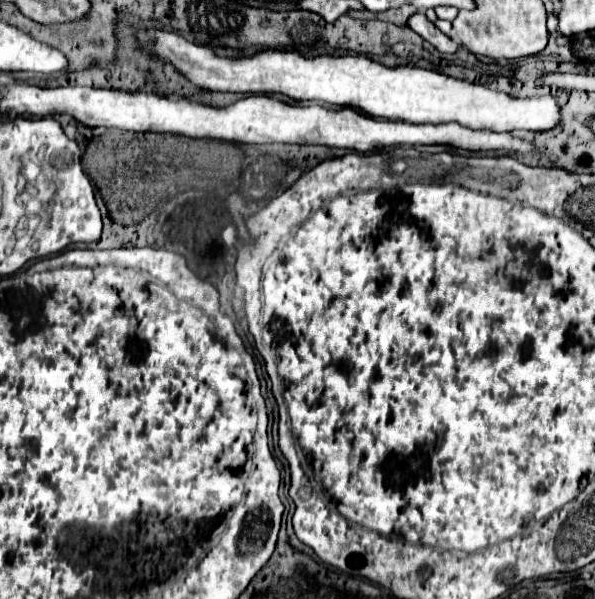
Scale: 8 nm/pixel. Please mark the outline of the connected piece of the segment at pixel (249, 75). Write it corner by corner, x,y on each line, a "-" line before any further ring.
147,31
145,35
139,33
139,39
147,43
153,53
161,59
171,61
179,71
195,81
195,85
205,87
209,91
237,91
237,93
283,93
295,101
323,101
331,105
349,105
371,117
391,119
391,121
407,121
407,123
449,123
457,121
469,129
491,129
491,131
551,131
561,125
563,113
559,99
555,95
541,95
541,97
513,97
509,93
493,91
485,85
469,83
463,79
447,77
427,69
413,69
413,67
395,67
389,69
369,57
313,57
305,59
293,51
261,51
253,57
241,59
227,59
217,57
209,47
201,47
195,43
185,41
181,35
167,33
167,31

